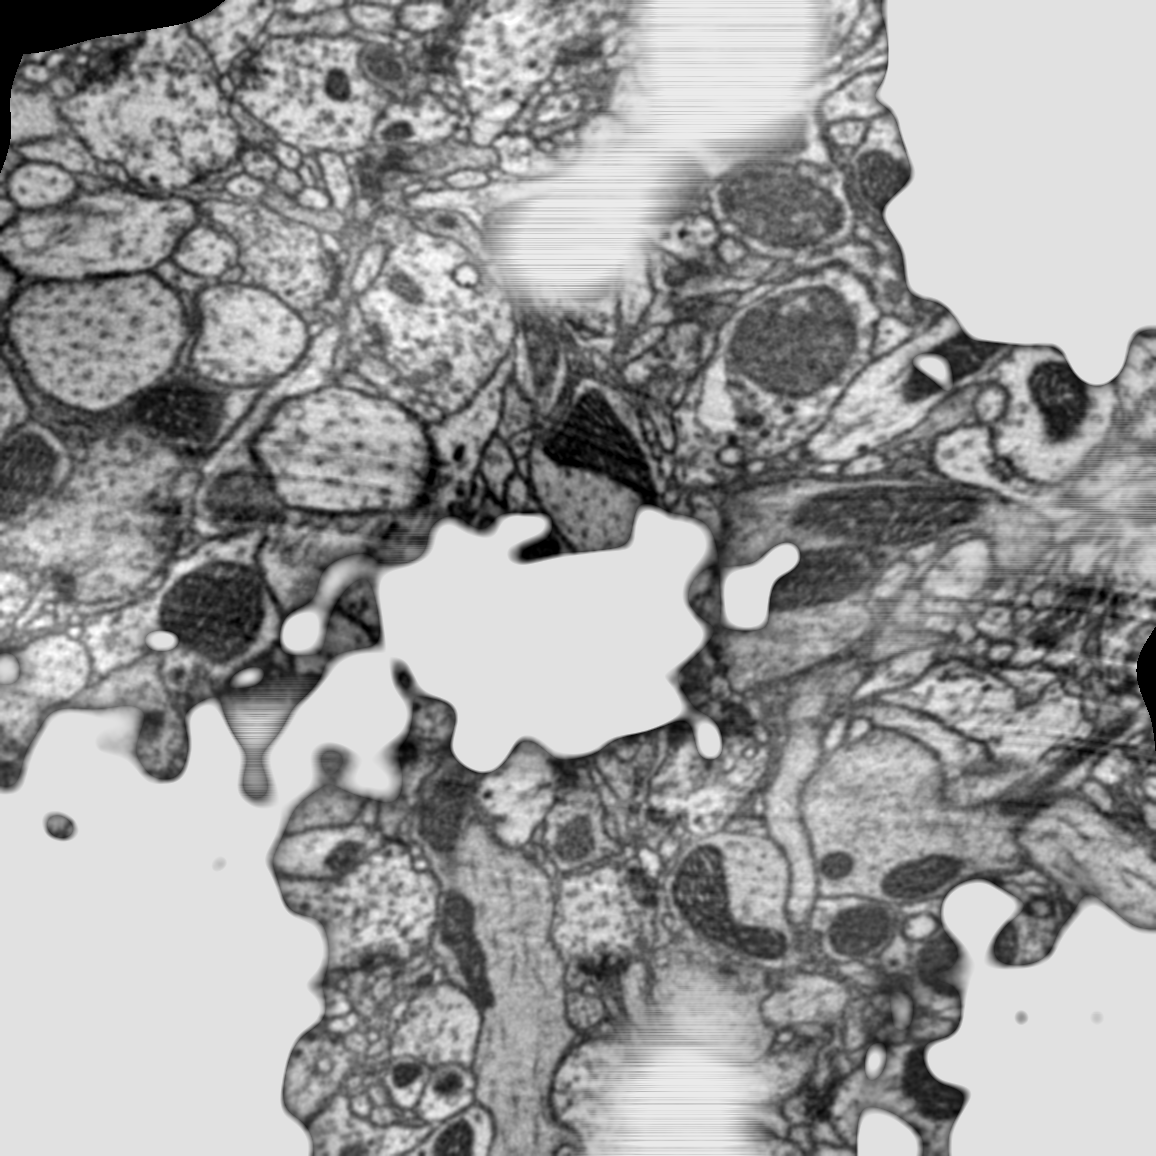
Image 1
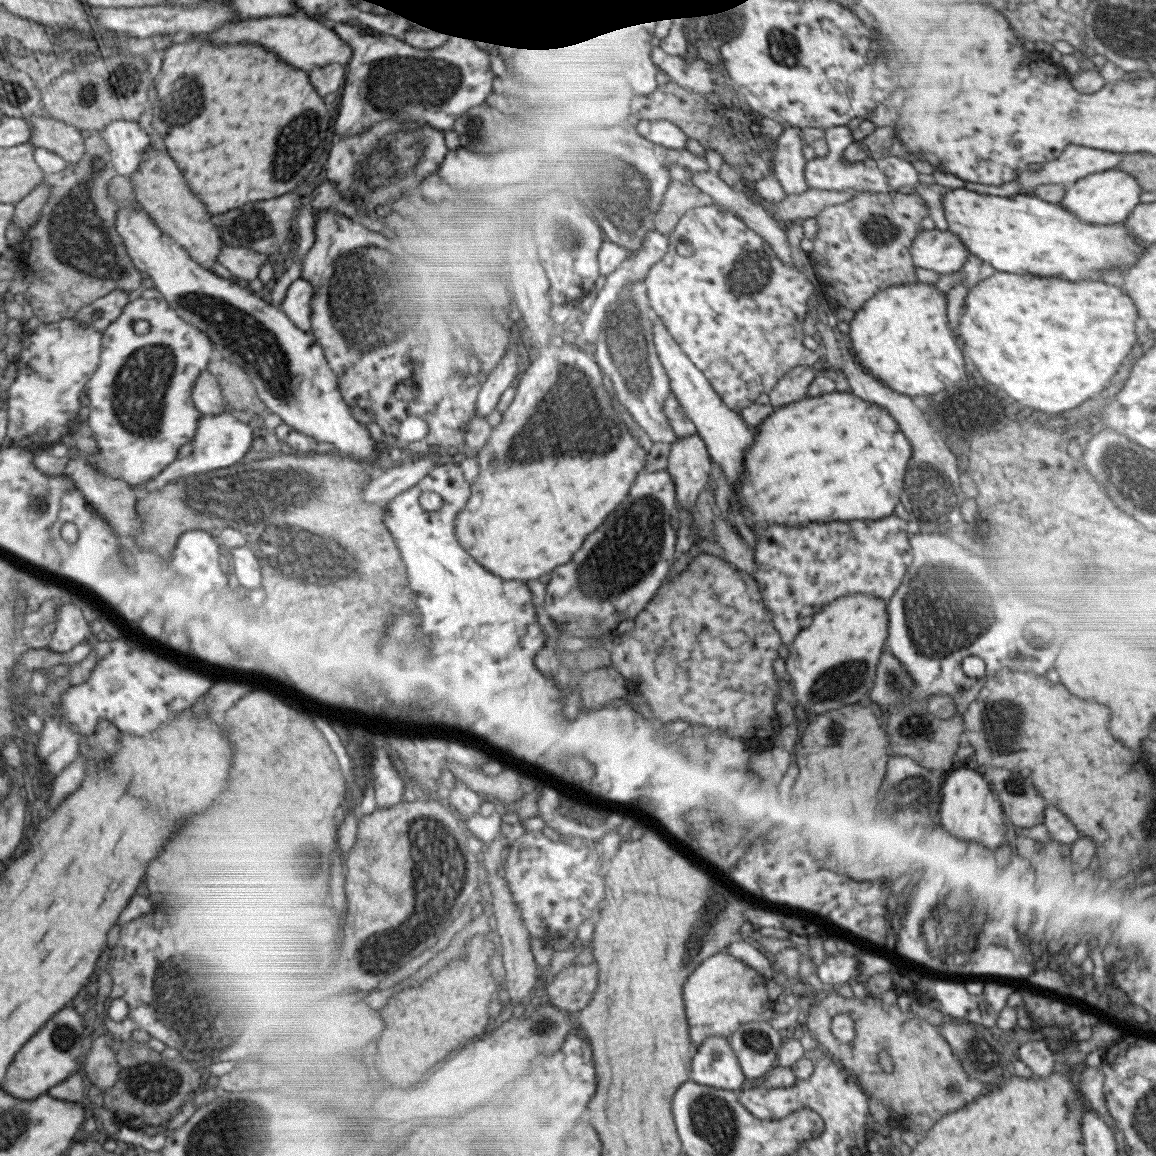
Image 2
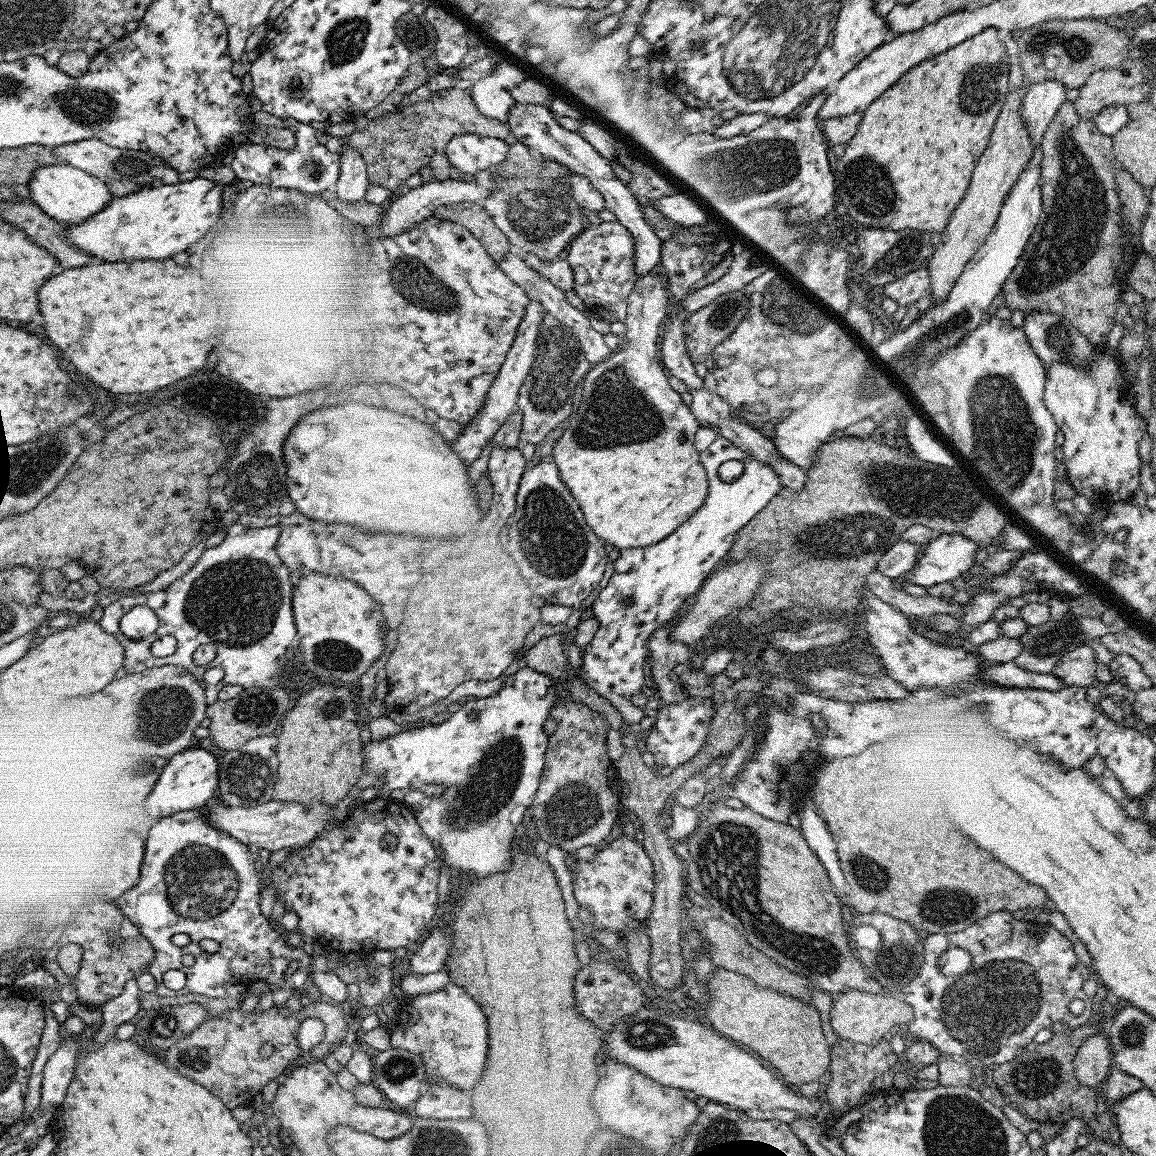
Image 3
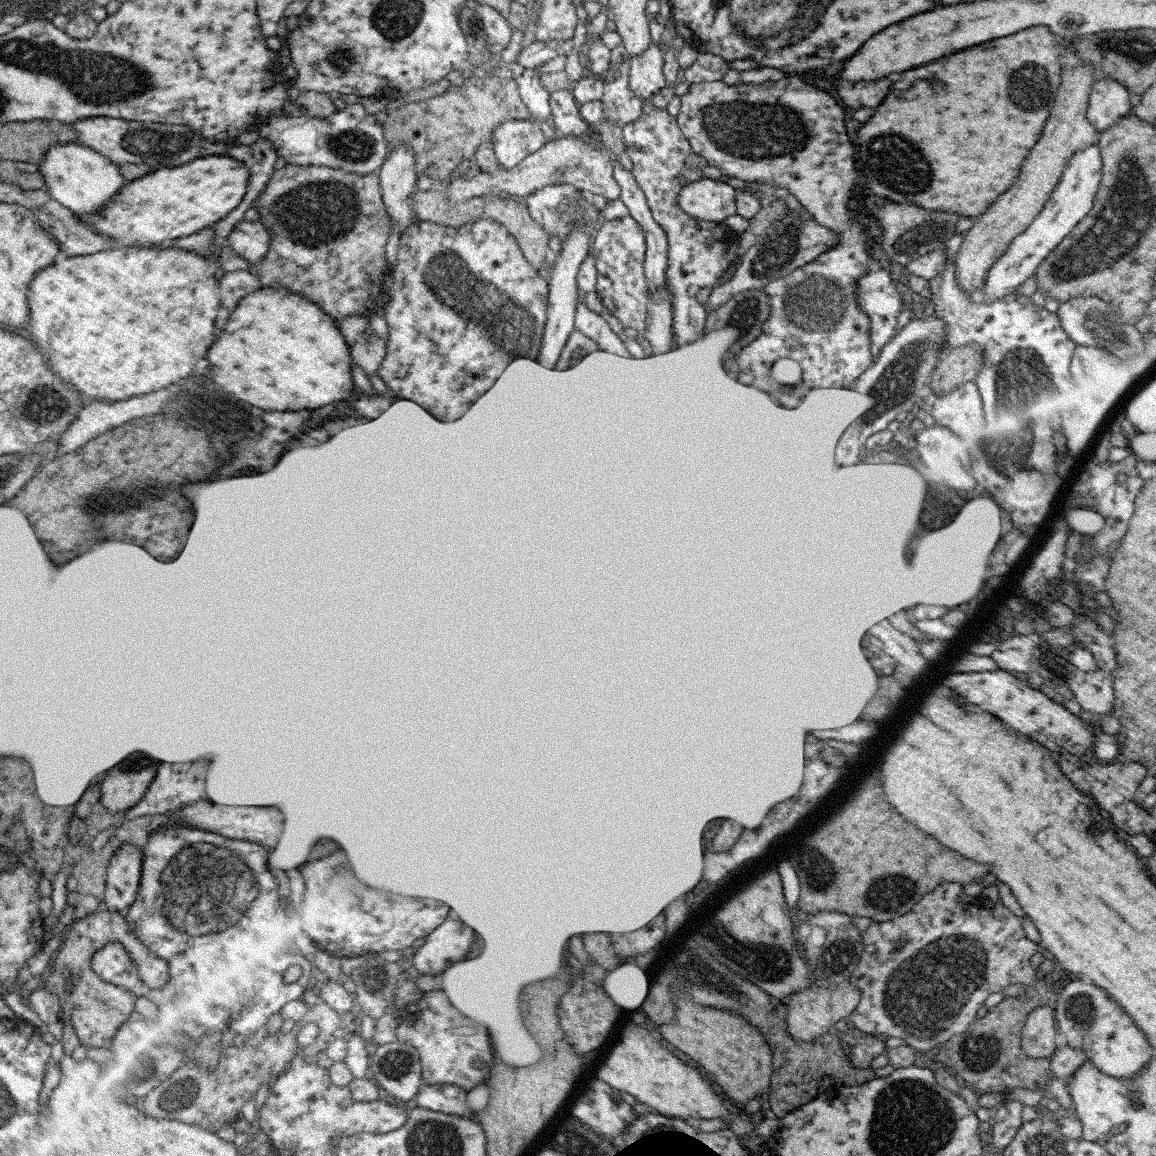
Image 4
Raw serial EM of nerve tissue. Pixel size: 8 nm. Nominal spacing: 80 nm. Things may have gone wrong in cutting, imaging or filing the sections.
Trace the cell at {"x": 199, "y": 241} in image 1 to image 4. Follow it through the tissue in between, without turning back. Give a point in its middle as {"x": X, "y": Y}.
{"x": 250, "y": 240}

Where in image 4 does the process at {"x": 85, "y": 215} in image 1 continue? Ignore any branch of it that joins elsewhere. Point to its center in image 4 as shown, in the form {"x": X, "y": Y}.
{"x": 164, "y": 204}

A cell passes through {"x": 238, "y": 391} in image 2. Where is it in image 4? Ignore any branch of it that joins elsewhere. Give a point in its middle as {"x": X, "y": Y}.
{"x": 960, "y": 365}

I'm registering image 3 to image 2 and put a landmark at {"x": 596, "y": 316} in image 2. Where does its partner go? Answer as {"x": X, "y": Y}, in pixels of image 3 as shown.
{"x": 583, "y": 329}

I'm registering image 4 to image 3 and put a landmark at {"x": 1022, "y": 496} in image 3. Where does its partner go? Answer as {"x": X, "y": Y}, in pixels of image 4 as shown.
{"x": 1025, "y": 468}

